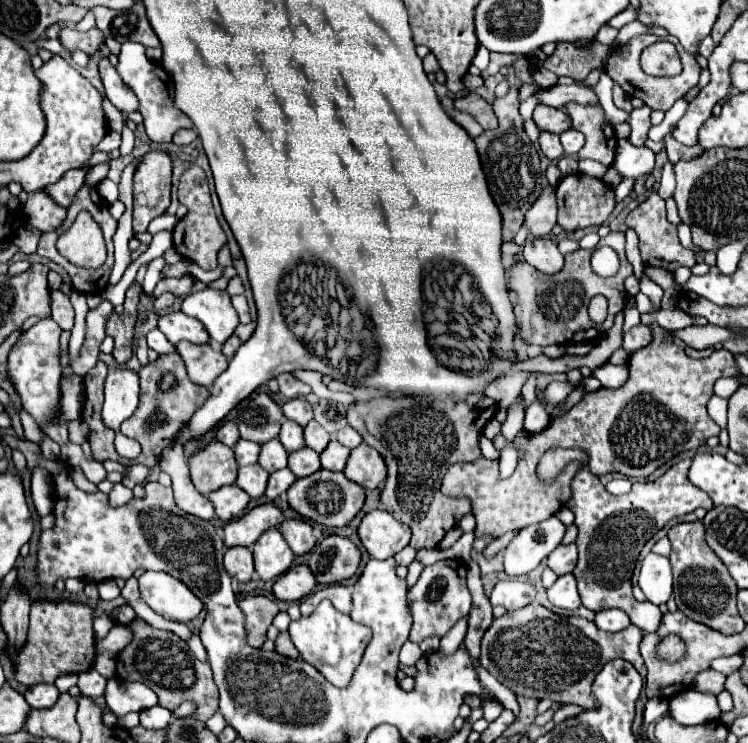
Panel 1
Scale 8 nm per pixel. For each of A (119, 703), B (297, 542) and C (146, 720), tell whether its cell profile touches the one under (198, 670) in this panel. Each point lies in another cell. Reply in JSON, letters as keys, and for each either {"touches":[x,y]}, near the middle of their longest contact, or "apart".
{"A":{"touches":[142,683]},"B":"apart","C":{"touches":[165,707]}}

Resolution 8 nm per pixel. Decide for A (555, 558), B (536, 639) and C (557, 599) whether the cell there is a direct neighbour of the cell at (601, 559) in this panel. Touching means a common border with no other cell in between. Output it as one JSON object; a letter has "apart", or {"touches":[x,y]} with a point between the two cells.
{"A":{"touches":[576,557]},"B":{"touches":[638,627]},"C":{"touches":[577,587]}}

